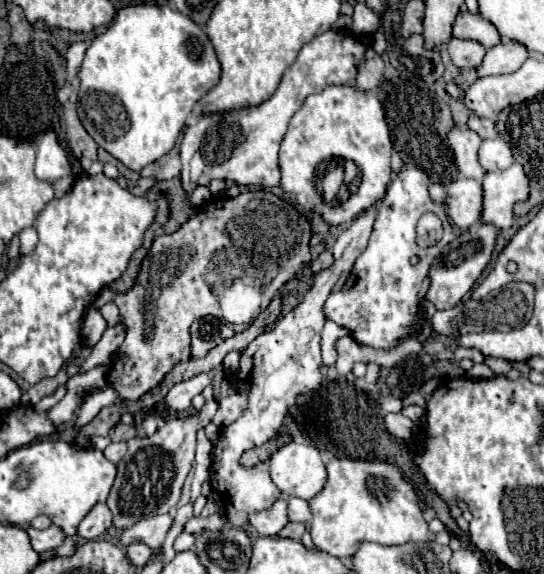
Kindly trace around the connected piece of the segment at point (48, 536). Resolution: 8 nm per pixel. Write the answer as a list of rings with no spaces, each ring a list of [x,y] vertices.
[[[50,526],[46,530],[34,530],[34,528],[28,528],[26,530],[30,534],[30,544],[36,552],[44,552],[44,550],[54,550],[58,548],[62,542],[64,542],[64,532],[60,532],[60,528],[56,526]]]

